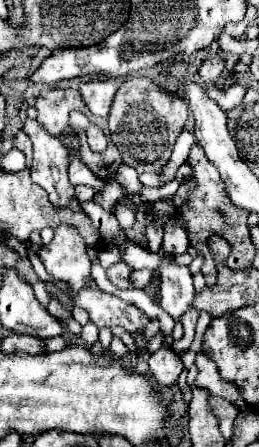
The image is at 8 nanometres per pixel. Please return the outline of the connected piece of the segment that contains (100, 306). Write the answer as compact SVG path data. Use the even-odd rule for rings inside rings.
M85 288L79 292L79 296L73 296L73 302L75 306L81 306L89 312L89 318L97 328L123 326L133 334L151 322L151 318L139 306L125 302L113 294L105 294L97 288Z

